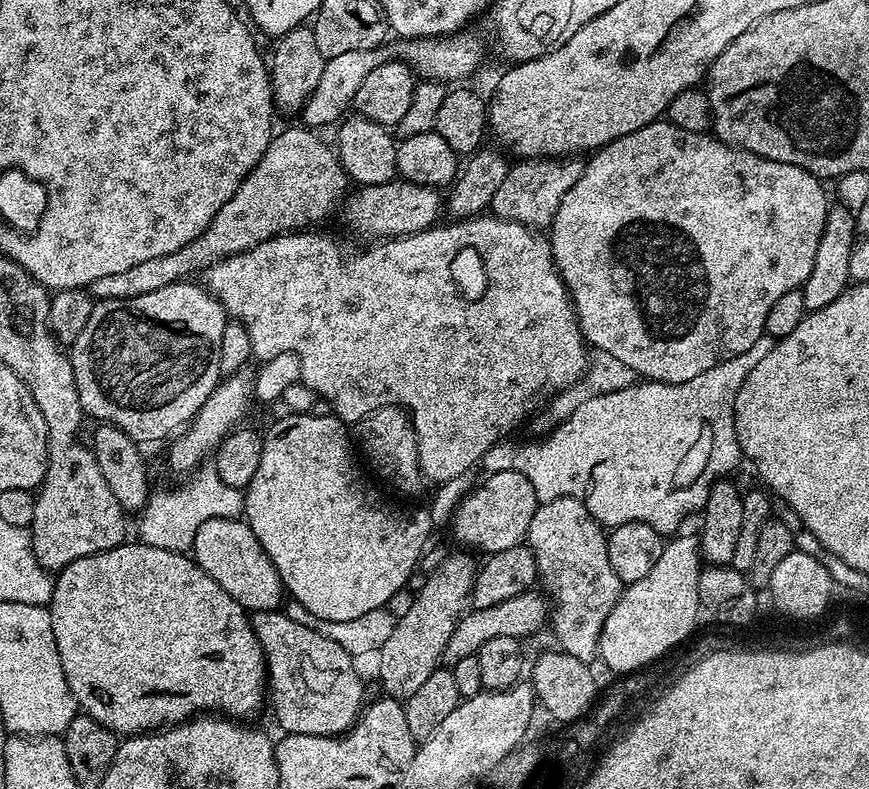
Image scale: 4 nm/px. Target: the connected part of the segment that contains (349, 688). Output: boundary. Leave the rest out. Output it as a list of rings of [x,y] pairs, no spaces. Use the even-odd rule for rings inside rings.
[[[282,610],[253,612],[252,630],[264,651],[266,692],[272,712],[288,734],[339,736],[356,723],[361,711],[364,688],[356,673],[354,657],[338,642],[322,638],[316,628],[302,626]]]

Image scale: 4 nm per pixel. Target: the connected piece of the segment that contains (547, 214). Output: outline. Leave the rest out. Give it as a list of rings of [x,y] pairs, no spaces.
[[[524,158],[509,167],[502,186],[498,186],[490,205],[495,215],[513,220],[528,228],[544,230],[551,225],[554,214],[566,198],[566,190],[578,182],[585,161],[580,158]]]

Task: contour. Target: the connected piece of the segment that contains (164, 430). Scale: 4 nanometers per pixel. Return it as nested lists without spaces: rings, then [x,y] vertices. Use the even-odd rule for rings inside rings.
[[[194,282],[162,286],[162,290],[154,290],[151,294],[138,294],[138,298],[101,300],[93,307],[86,326],[82,326],[82,334],[78,334],[76,341],[70,346],[70,359],[78,386],[78,398],[82,398],[82,406],[91,419],[93,416],[96,422],[118,426],[122,430],[126,430],[126,434],[130,434],[130,438],[134,438],[138,442],[164,439],[167,441],[169,437],[179,433],[185,425],[192,421],[198,414],[200,407],[206,402],[206,398],[210,398],[210,394],[222,379],[220,351],[222,350],[222,330],[226,323],[226,313],[219,300],[208,291],[207,287],[201,286],[199,283],[197,283],[198,285],[190,283]]]

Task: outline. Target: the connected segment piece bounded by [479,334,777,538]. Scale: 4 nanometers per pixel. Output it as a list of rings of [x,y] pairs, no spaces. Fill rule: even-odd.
[[[762,335],[744,353],[718,366],[710,366],[710,370],[698,374],[698,378],[690,378],[690,382],[667,384],[644,380],[631,384],[626,390],[589,395],[589,400],[581,399],[574,414],[555,425],[545,435],[549,435],[545,440],[520,444],[517,448],[508,444],[512,442],[498,443],[486,450],[479,467],[484,468],[485,473],[515,470],[526,474],[540,502],[557,500],[559,496],[572,496],[582,501],[588,513],[605,529],[611,530],[626,522],[642,522],[659,532],[661,537],[671,537],[683,516],[701,511],[708,497],[708,489],[717,479],[727,477],[732,474],[728,472],[742,464],[734,426],[734,402],[750,370],[754,370],[754,366],[758,366],[758,362],[762,362],[770,350],[774,350],[776,341],[773,336]]]

